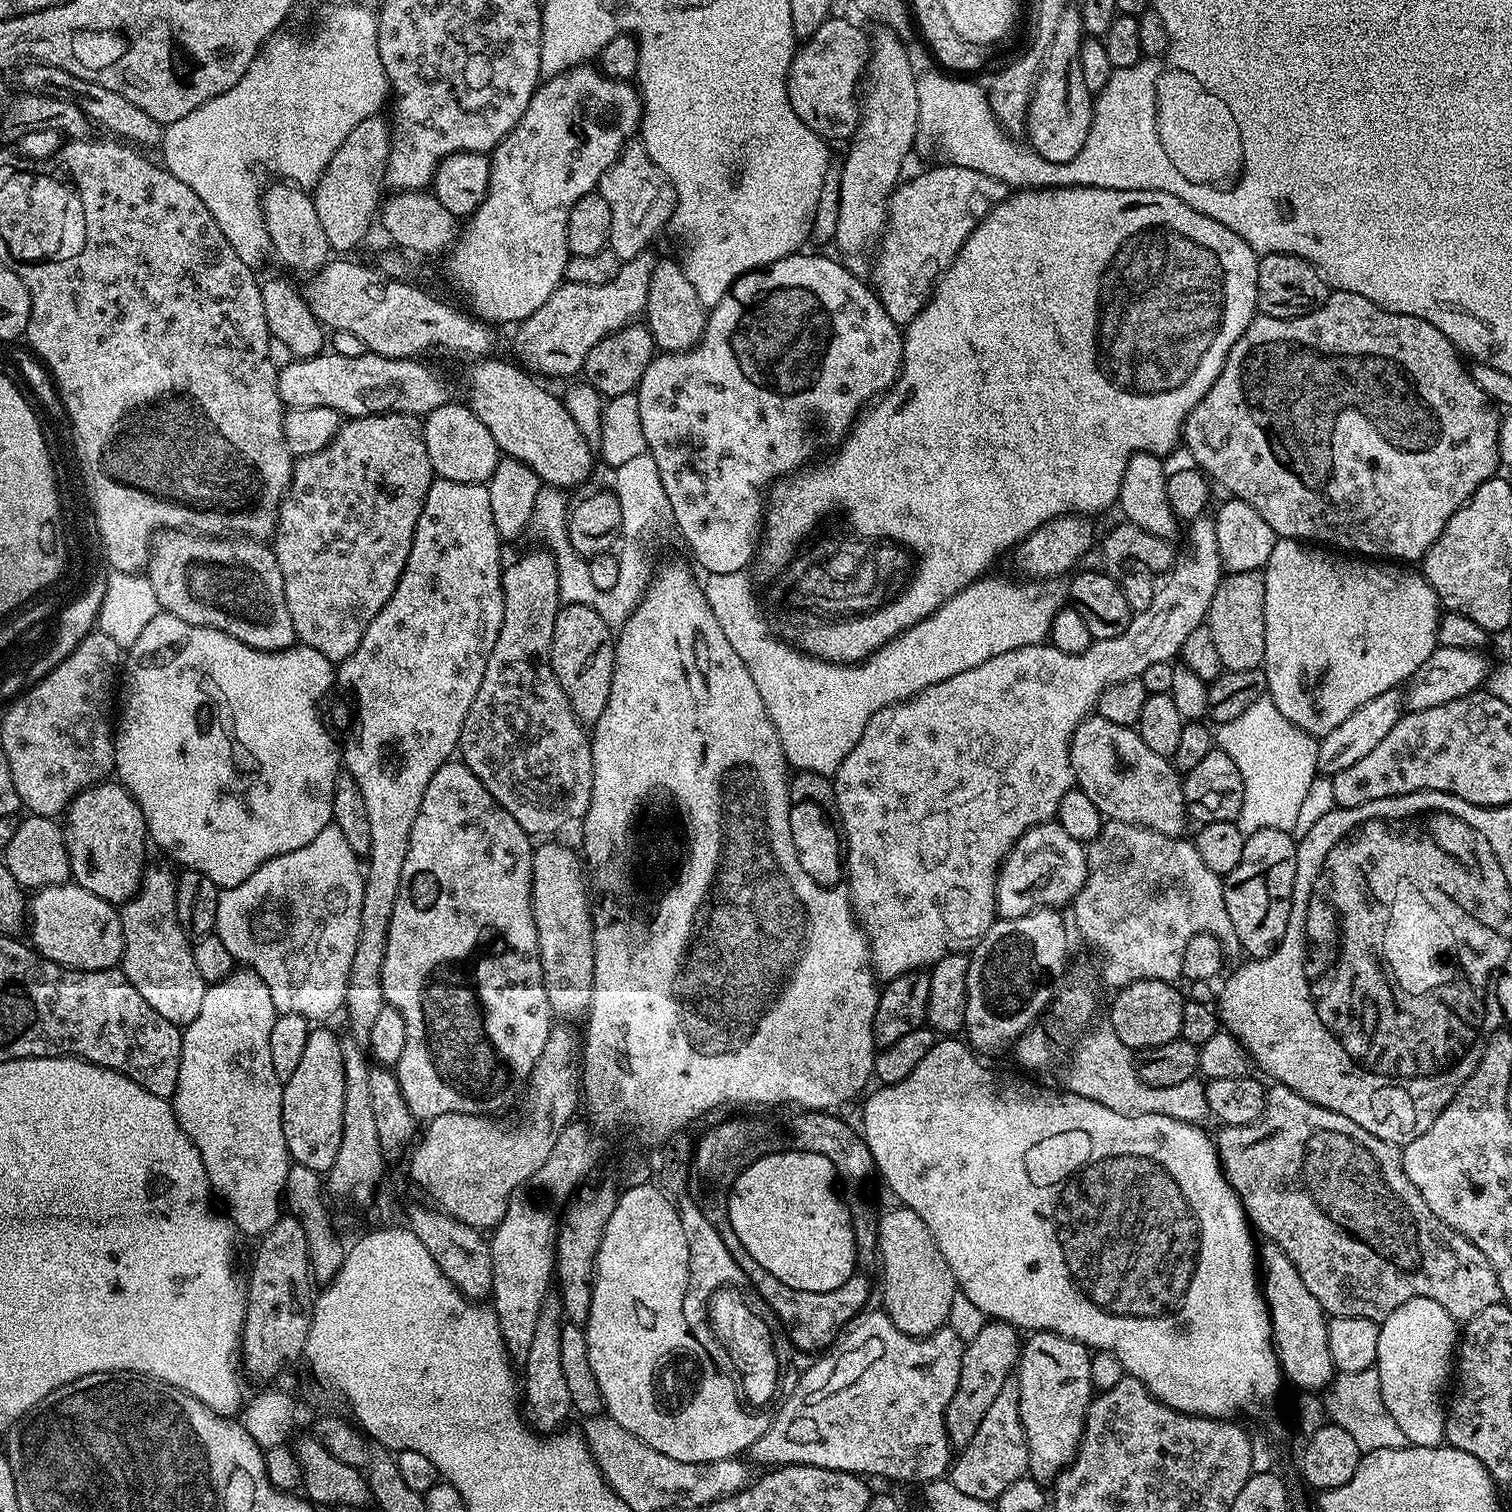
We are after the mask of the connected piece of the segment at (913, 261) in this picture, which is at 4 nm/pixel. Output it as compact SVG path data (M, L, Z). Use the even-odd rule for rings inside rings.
M947 162L941 165L896 185L890 201L890 223L870 268L876 296L886 314L901 326L907 326L924 309L931 297L933 282L951 266L969 234L1010 195L1008 185L990 178L990 174L978 174L978 170ZM927 264L930 280L916 280Z

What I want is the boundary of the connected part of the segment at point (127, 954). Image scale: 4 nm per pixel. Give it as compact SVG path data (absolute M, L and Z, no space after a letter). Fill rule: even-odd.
M149 863L140 880L140 889L119 909L124 939L122 971L134 990L138 990L166 1022L186 1026L194 1022L198 1010L202 1010L206 981L198 974L198 966L194 966L190 938L182 930L182 922L178 922L177 873L164 864Z

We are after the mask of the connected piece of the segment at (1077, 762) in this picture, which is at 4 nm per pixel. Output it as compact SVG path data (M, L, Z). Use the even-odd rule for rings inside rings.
M1095 714L1087 716L1072 735L1070 766L1075 787L1084 792L1086 798L1090 798L1090 802L1094 802L1101 817L1127 824L1137 824L1167 836L1180 836L1183 833L1186 809L1181 773L1176 771L1169 757L1154 754L1154 750L1150 750L1150 746L1142 742L1135 727L1118 726L1118 722L1106 722L1106 718Z

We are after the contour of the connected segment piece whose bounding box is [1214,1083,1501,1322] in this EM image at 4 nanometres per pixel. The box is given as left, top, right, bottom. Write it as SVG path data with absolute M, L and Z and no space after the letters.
M1273 1083L1271 1087L1267 1089L1264 1109L1257 1120L1242 1126L1224 1126L1219 1129L1220 1133L1215 1133L1216 1153L1220 1155L1228 1184L1240 1197L1251 1227L1259 1235L1261 1232L1265 1236L1263 1238L1265 1241L1280 1245L1286 1258L1294 1262L1294 1270L1298 1270L1302 1282L1306 1282L1306 1290L1310 1290L1310 1294L1318 1298L1318 1302L1324 1307L1329 1317L1357 1316L1382 1322L1398 1306L1410 1302L1410 1298L1430 1298L1430 1302L1438 1302L1438 1306L1442 1306L1442 1310L1450 1313L1457 1322L1467 1322L1470 1318L1474 1318L1474 1314L1486 1310L1486 1306L1501 1303L1500 1287L1498 1278L1494 1274L1494 1266L1486 1262L1486 1254L1482 1254L1482 1250L1478 1250L1474 1242L1458 1234L1458 1230L1446 1226L1446 1222L1442 1222L1442 1218L1438 1218L1438 1214L1434 1214L1434 1210L1426 1206L1426 1198L1418 1194L1414 1182L1410 1182L1410 1178L1406 1178L1402 1170L1397 1145L1387 1144L1385 1140L1374 1138L1374 1134L1362 1130L1358 1122L1350 1122L1350 1118L1342 1114L1334 1114L1334 1110L1326 1110L1302 1098L1302 1094L1290 1090L1284 1084Z

